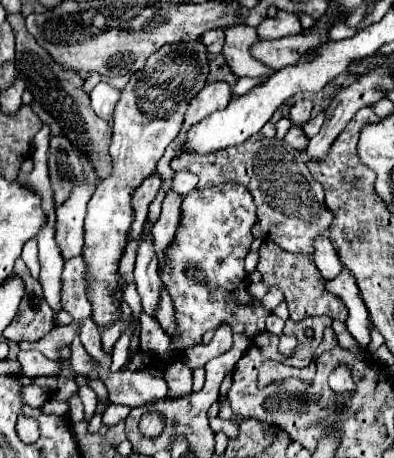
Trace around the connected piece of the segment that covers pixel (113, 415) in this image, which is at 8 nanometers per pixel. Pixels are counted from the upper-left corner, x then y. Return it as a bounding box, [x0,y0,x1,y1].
[103,404,131,426]

